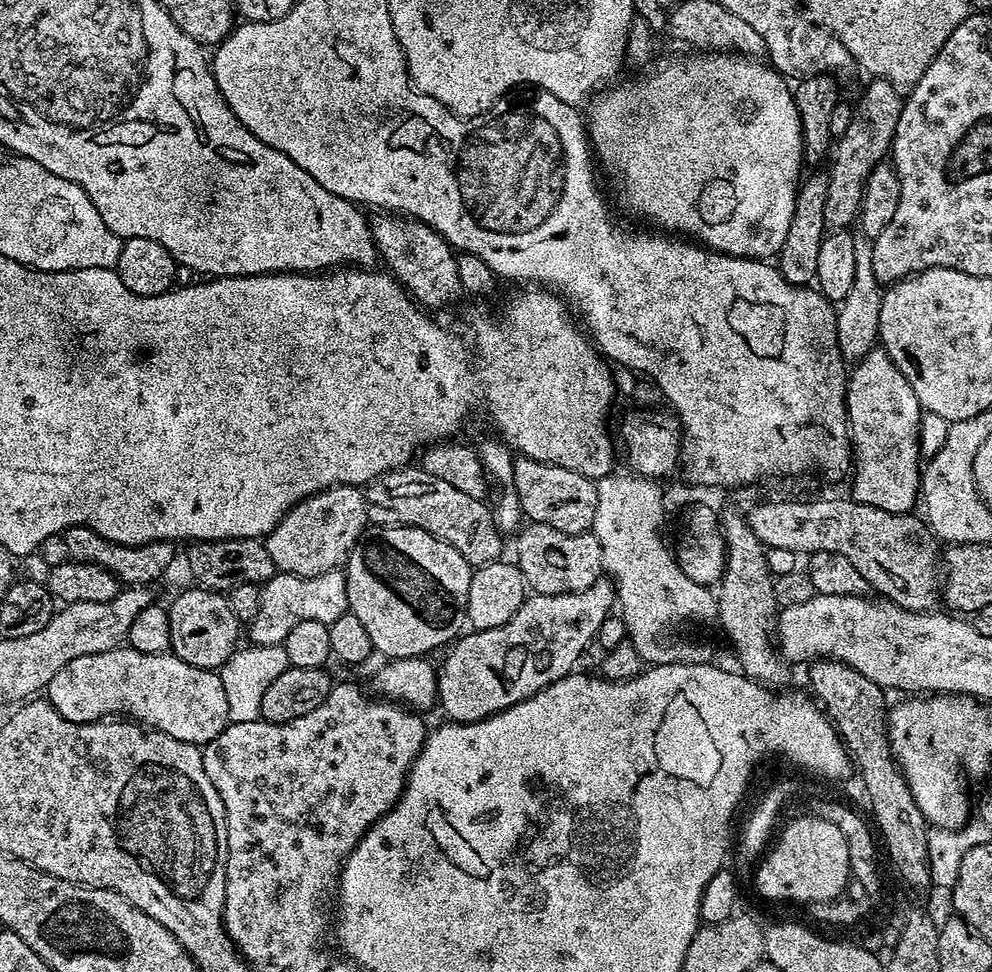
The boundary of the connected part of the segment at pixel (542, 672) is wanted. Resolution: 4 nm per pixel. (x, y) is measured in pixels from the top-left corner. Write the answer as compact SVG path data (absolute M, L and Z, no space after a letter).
M601 578L576 593L529 595L510 622L494 626L494 630L472 630L469 636L461 635L447 649L448 657L438 668L436 690L439 707L444 707L448 715L445 717L452 722L485 720L567 676L579 665L576 663L588 643L595 641L598 626L617 600L615 583Z

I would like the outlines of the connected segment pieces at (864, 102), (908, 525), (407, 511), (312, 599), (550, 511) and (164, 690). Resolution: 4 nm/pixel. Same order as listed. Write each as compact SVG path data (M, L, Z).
M872 78L867 82L868 89L860 96L858 114L853 115L846 134L839 137L830 148L832 165L826 168L828 185L823 211L824 226L828 230L848 230L857 223L862 194L866 190L866 178L870 178L870 170L874 170L874 166L889 155L894 130L904 105L901 89L894 87L888 80Z
M826 498L812 502L762 502L754 505L744 517L754 536L769 549L790 550L800 556L816 552L838 553L849 559L854 570L865 578L869 589L904 609L931 611L940 596L940 544L935 533L921 518L911 513L879 510L851 498Z
M408 466L386 472L363 489L369 525L426 530L426 534L446 542L446 546L454 546L468 564L497 563L501 559L505 537L494 522L491 507L483 500L470 498L470 494L462 494L462 490L442 482L442 478L434 478L413 468Z
M340 568L330 570L326 574L317 576L295 576L289 572L277 571L276 575L271 576L260 588L260 601L258 602L258 614L247 621L246 636L254 644L262 646L274 646L283 644L286 634L294 630L298 622L322 622L330 625L334 618L342 618L342 614L348 611L348 595L346 594L346 578Z
M527 458L517 459L512 469L518 502L531 523L554 526L554 530L562 530L562 534L570 535L582 535L591 529L594 513L598 511L595 479Z
M121 646L111 648L102 654L86 654L82 658L74 658L70 662L66 662L66 666L62 666L62 670L58 670L58 674L54 674L54 678L50 678L46 689L46 699L48 703L54 706L54 710L58 710L58 714L62 714L62 718L66 718L75 724L95 724L97 722L107 721L109 718L119 717L119 712L125 712L125 717L131 718L135 723L158 732L164 732L170 738L178 738L187 744L203 746L209 744L217 734L222 731L225 726L230 723L228 719L228 711L226 710L226 690L222 690L222 678L219 671L211 668L199 668L198 666L190 666L190 662L182 662L182 658L173 656L168 652L159 652L158 654L142 654L138 650L134 650L131 646Z

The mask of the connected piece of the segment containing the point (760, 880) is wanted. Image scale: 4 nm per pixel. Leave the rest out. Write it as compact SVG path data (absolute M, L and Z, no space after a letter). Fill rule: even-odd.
M823 815L796 816L784 829L779 829L774 843L763 853L762 859L755 865L754 883L756 888L768 900L793 900L796 904L825 904L835 896L841 896L850 883L850 854L846 851L846 838L834 822L824 819Z

